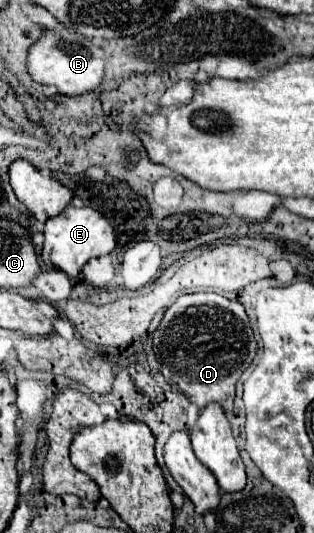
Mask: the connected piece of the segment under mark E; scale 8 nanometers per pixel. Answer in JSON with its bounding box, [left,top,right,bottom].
[42,205,116,277]

